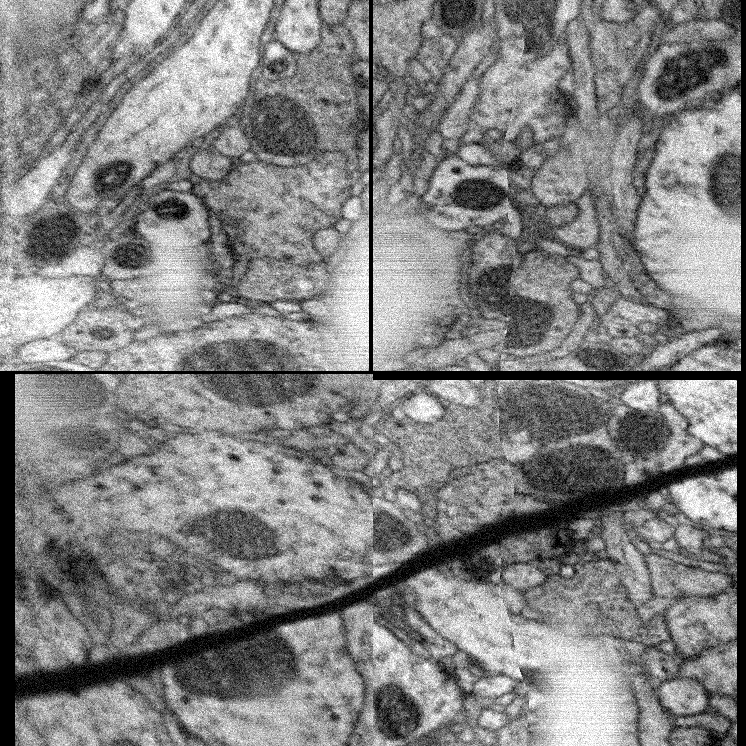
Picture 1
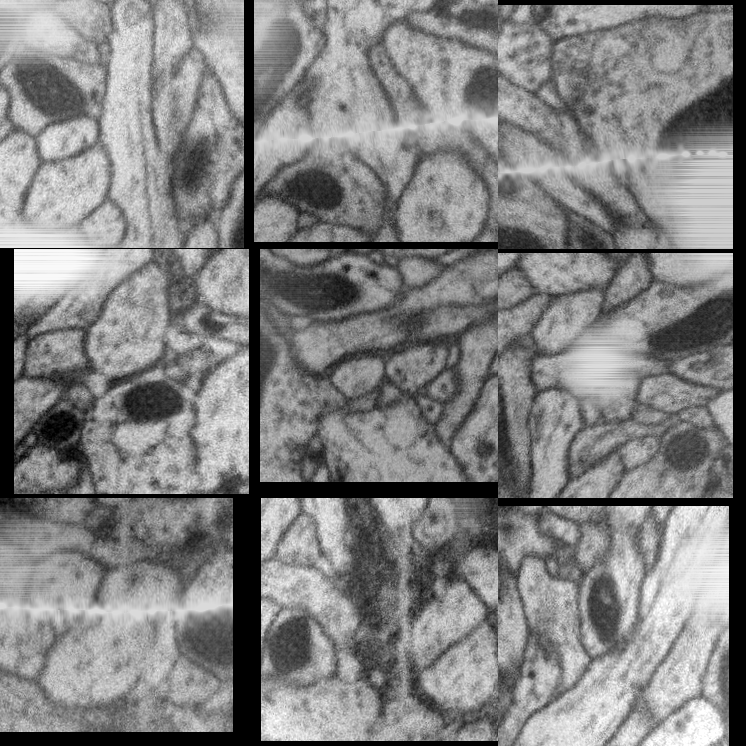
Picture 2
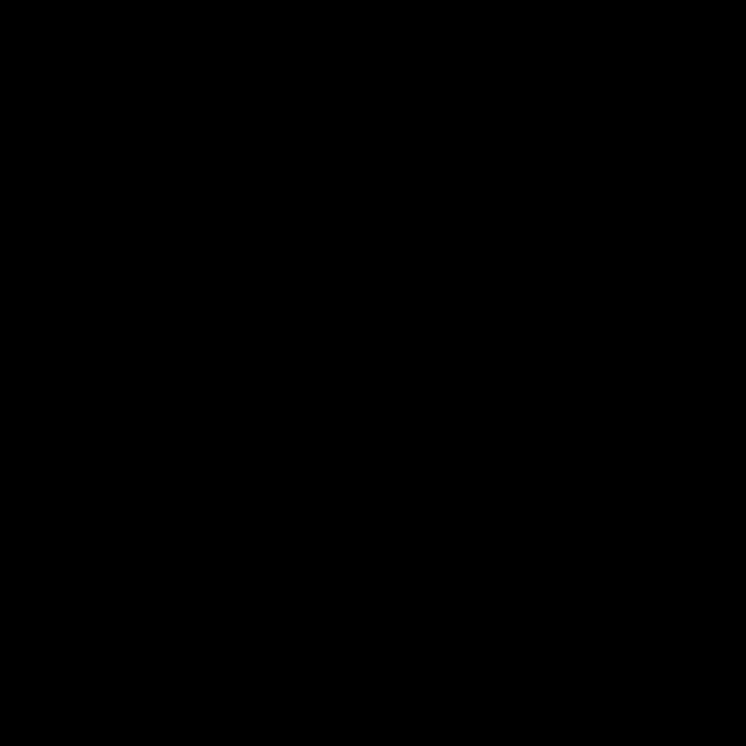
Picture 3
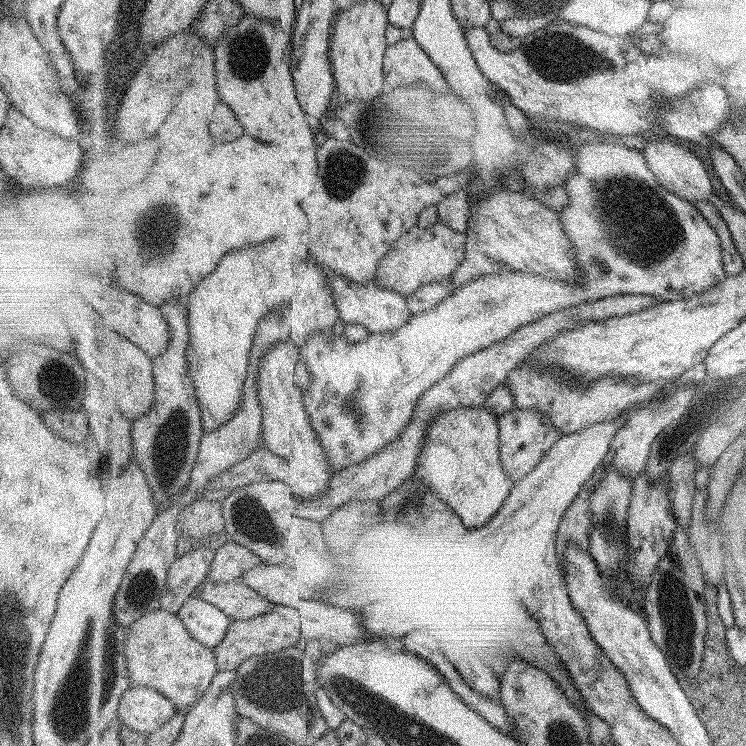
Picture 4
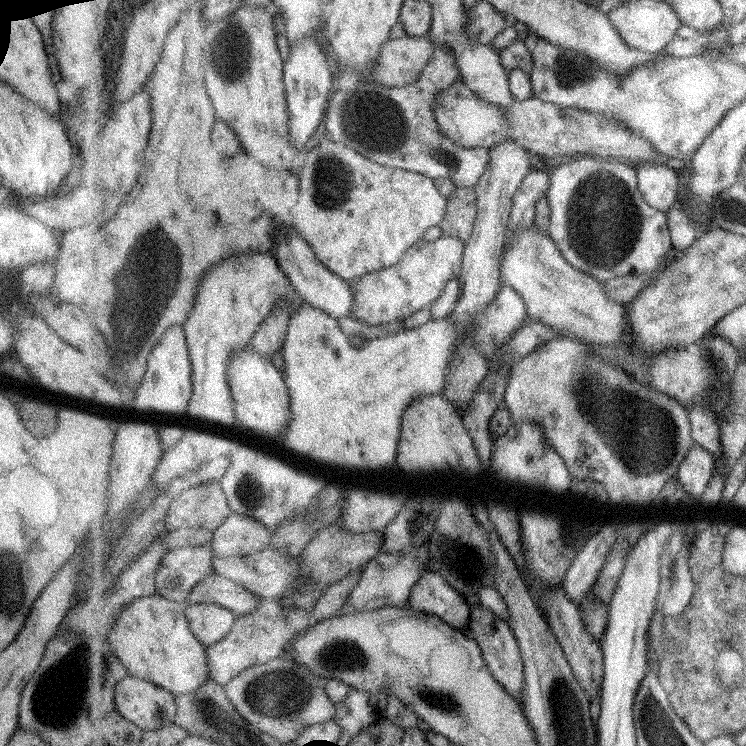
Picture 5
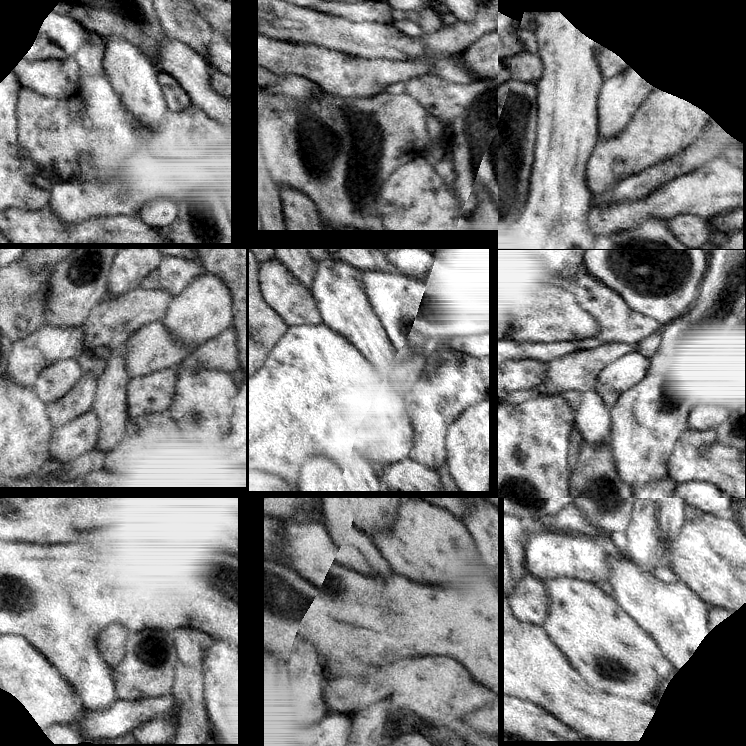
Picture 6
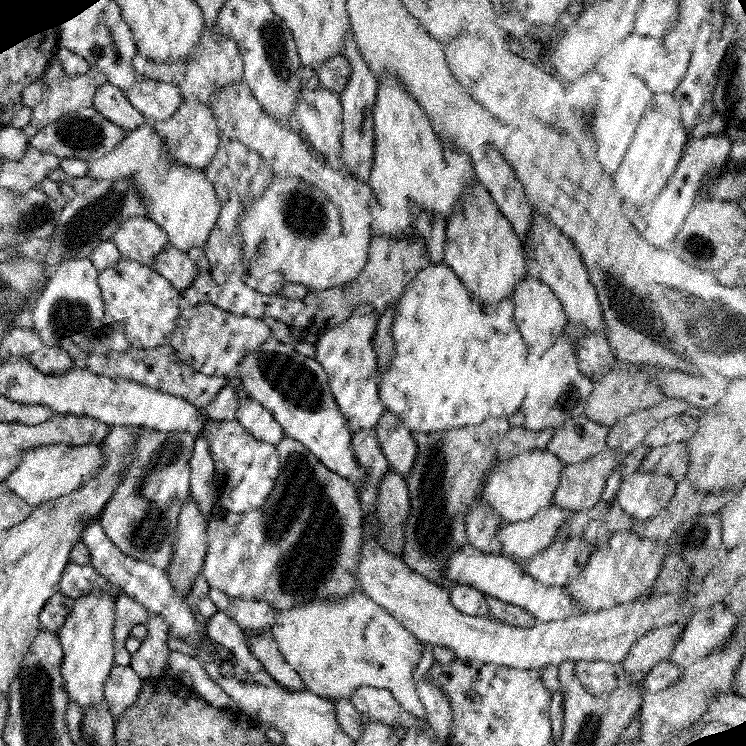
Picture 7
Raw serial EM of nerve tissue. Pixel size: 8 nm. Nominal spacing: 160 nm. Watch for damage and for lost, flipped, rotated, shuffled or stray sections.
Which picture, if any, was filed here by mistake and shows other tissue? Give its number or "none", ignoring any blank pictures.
1

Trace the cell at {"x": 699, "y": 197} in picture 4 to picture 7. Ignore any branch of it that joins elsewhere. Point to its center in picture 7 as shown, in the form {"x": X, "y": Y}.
{"x": 49, "y": 359}

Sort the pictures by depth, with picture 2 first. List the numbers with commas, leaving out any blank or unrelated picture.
2, 4, 5, 6, 7

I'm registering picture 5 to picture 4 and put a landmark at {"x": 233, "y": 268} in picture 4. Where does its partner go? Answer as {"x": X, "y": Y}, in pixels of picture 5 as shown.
{"x": 219, "y": 311}

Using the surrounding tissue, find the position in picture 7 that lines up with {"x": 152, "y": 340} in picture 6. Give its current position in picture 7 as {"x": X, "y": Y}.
{"x": 554, "y": 493}

